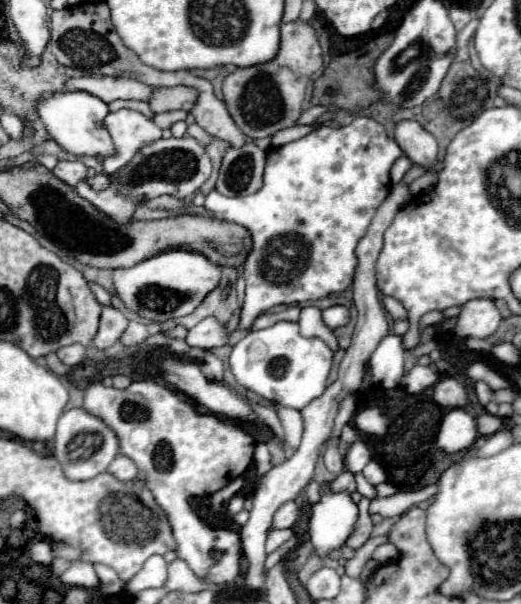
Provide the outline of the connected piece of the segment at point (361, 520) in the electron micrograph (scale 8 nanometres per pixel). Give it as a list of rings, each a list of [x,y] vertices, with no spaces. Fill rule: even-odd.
[[[362,497],[360,503],[358,503],[358,521],[354,525],[352,535],[348,537],[348,545],[352,549],[362,547],[362,543],[370,537],[370,531],[374,527],[372,525],[372,519],[370,519],[370,513],[368,513],[368,503],[370,503],[370,499],[366,499],[366,497]]]

